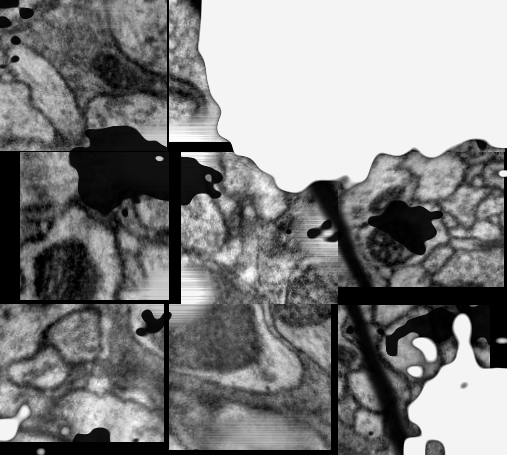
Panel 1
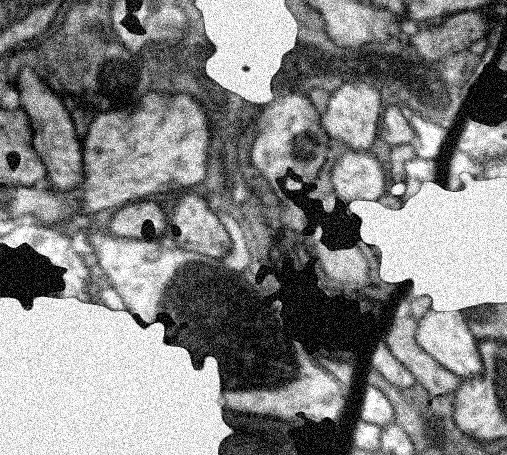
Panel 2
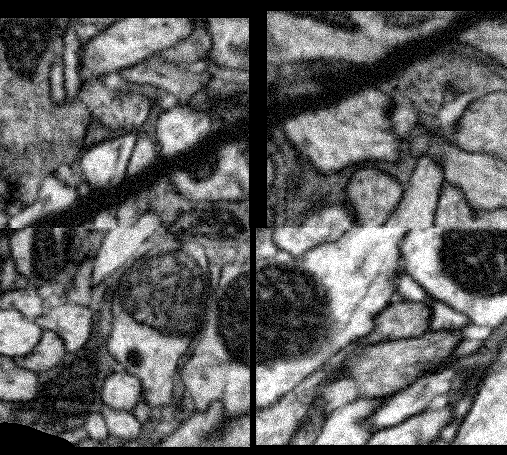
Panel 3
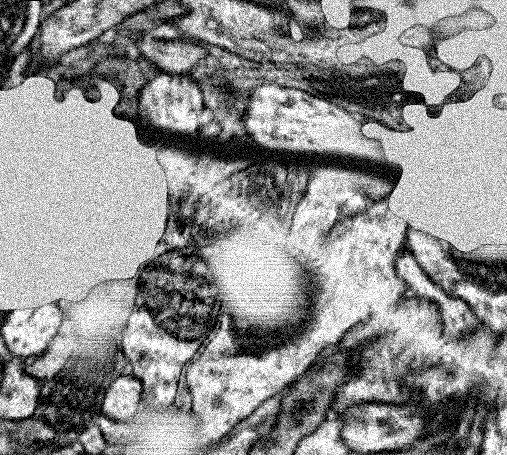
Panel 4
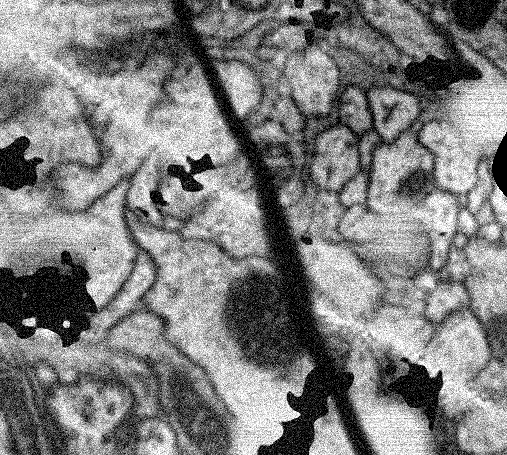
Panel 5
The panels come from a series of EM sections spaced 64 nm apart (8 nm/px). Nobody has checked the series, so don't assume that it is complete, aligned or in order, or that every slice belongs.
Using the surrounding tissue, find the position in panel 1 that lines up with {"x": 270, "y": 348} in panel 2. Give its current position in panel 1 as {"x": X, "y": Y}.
{"x": 245, "y": 325}

